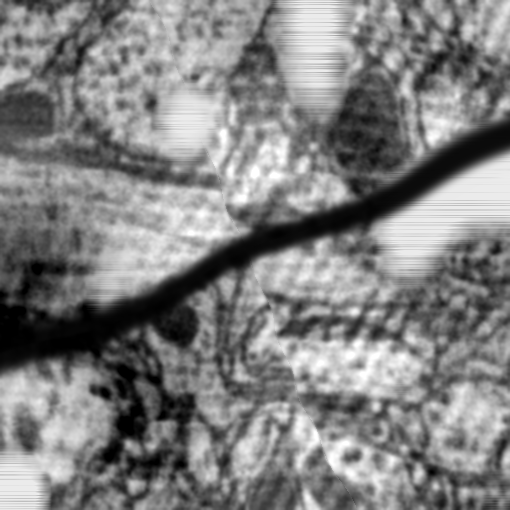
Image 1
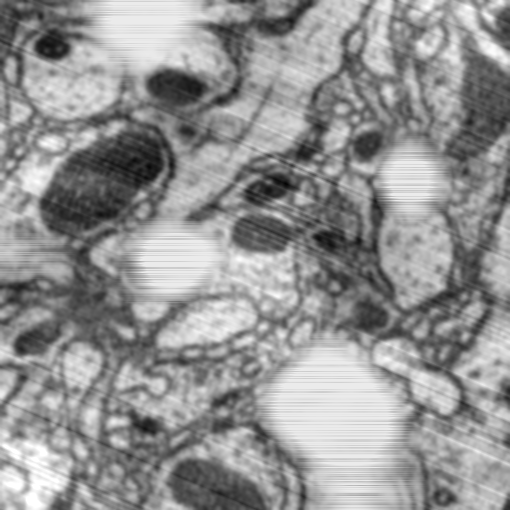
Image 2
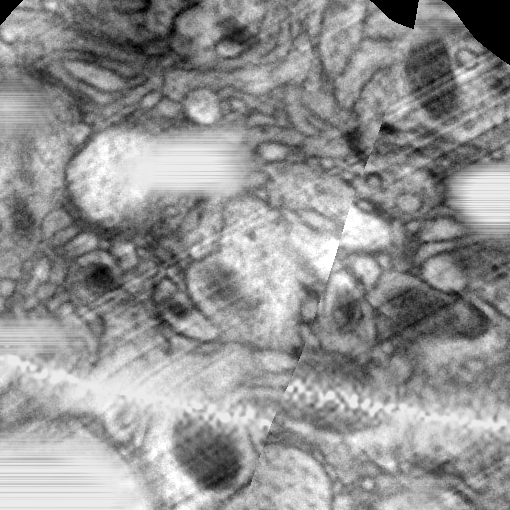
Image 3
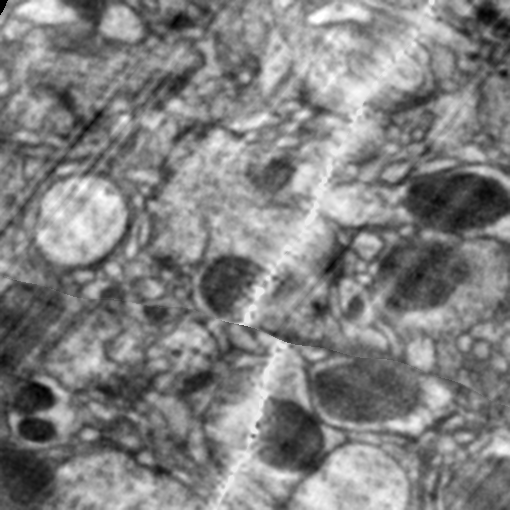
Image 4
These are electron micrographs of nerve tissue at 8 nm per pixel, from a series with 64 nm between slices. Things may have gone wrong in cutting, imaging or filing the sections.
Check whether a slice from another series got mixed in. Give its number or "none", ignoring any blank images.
1

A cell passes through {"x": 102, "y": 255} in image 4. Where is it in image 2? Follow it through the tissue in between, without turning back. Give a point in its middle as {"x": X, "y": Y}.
{"x": 414, "y": 243}

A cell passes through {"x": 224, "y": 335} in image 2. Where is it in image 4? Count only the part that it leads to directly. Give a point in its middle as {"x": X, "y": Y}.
{"x": 475, "y": 199}

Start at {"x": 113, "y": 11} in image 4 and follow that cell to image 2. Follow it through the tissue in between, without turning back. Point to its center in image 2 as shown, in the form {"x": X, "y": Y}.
{"x": 400, "y": 356}

